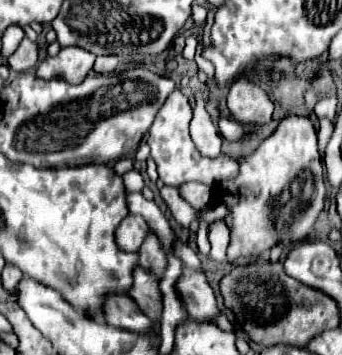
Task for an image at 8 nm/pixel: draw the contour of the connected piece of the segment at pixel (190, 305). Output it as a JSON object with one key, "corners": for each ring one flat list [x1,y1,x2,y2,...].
{"corners":[[184,268,184,274,180,276,176,284,182,300,186,302,186,308,192,316,192,320,200,322,212,322,222,314,218,308,218,300,214,296,214,290,210,288,204,272,194,272]]}

